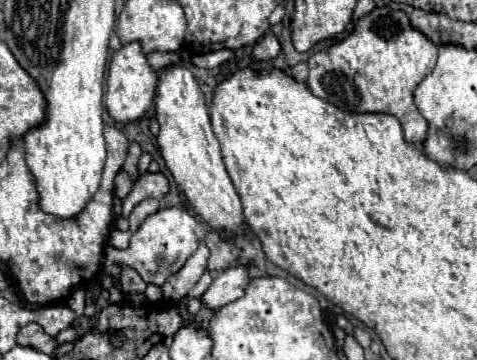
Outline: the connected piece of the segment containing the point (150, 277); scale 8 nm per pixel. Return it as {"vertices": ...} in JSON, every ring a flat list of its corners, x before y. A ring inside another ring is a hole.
{"vertices":[[163,208,157,210,155,214,151,214,141,226,139,230,133,234,129,248,127,250,117,250,113,246,105,248,105,256,103,256,103,268,109,270,109,274,117,280,119,278,119,268,121,264,133,268,139,272,139,276,147,282,147,284,155,284,155,286,163,286,169,276,177,274,183,264,187,262,187,258,199,248,199,236,197,236,197,220,193,214,189,214,183,208]]}

